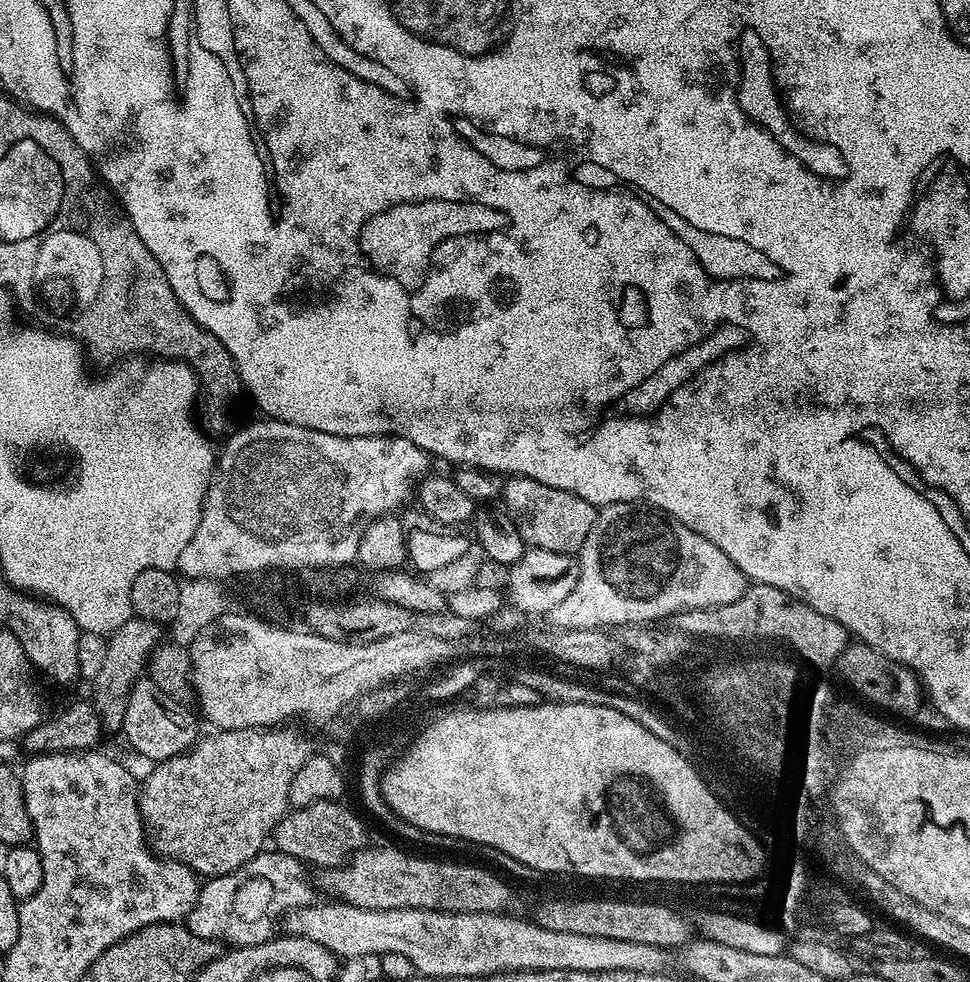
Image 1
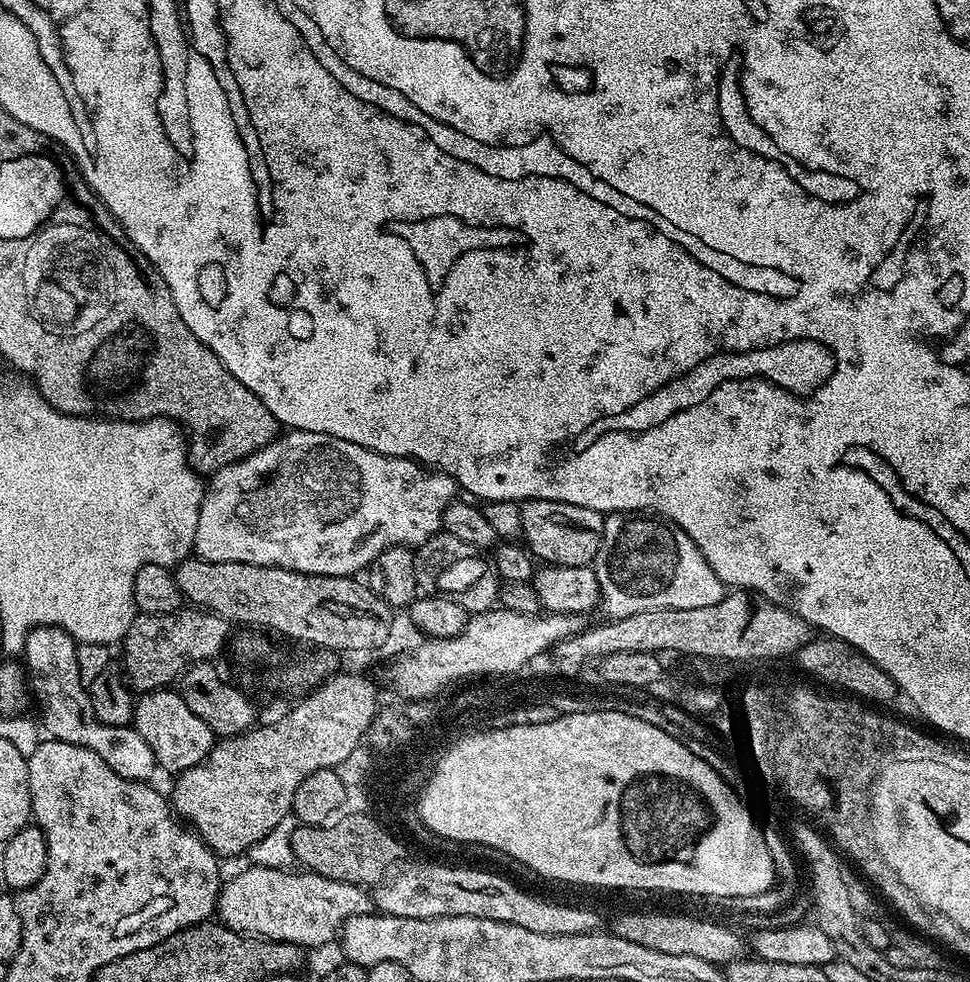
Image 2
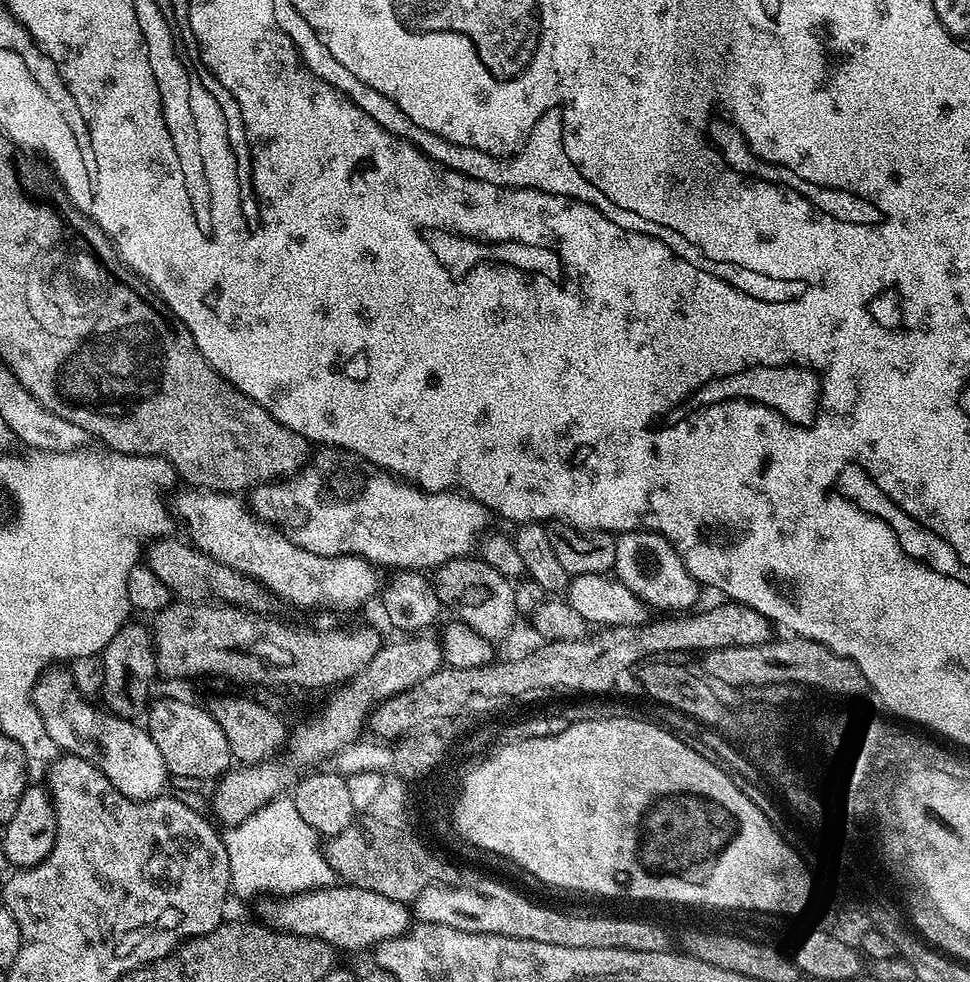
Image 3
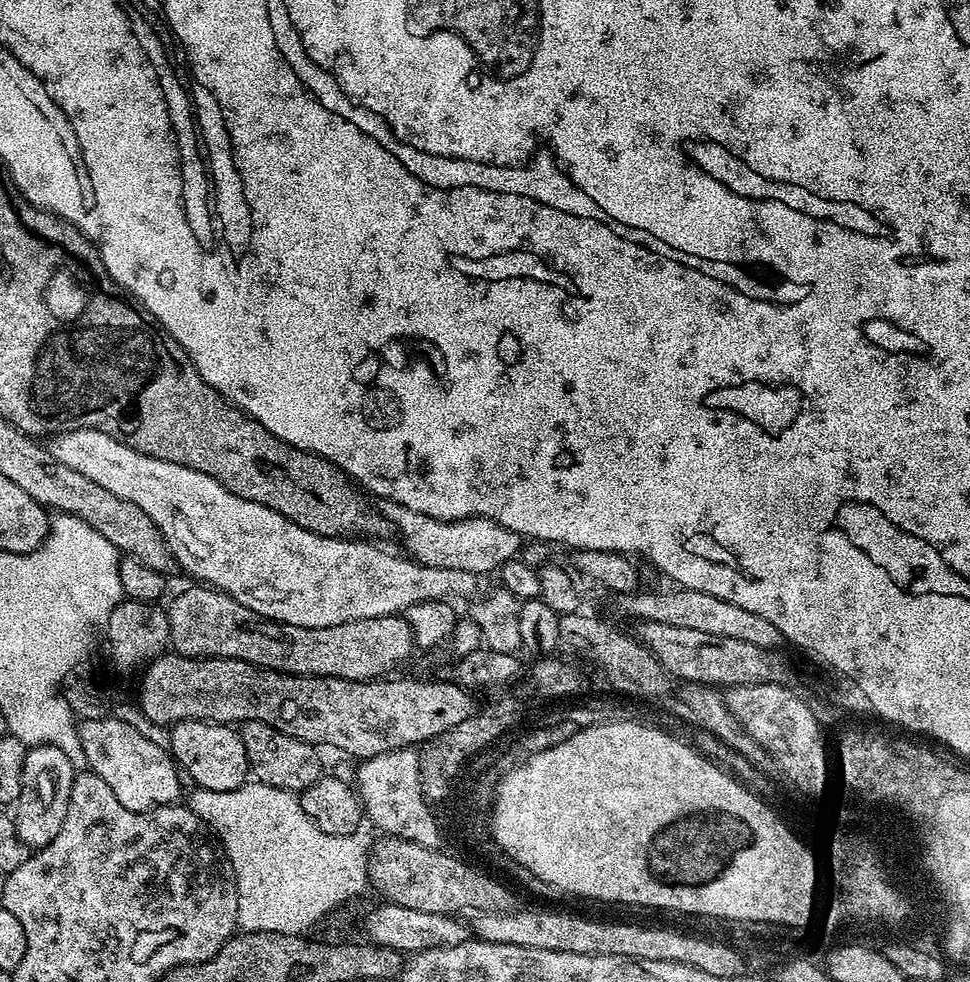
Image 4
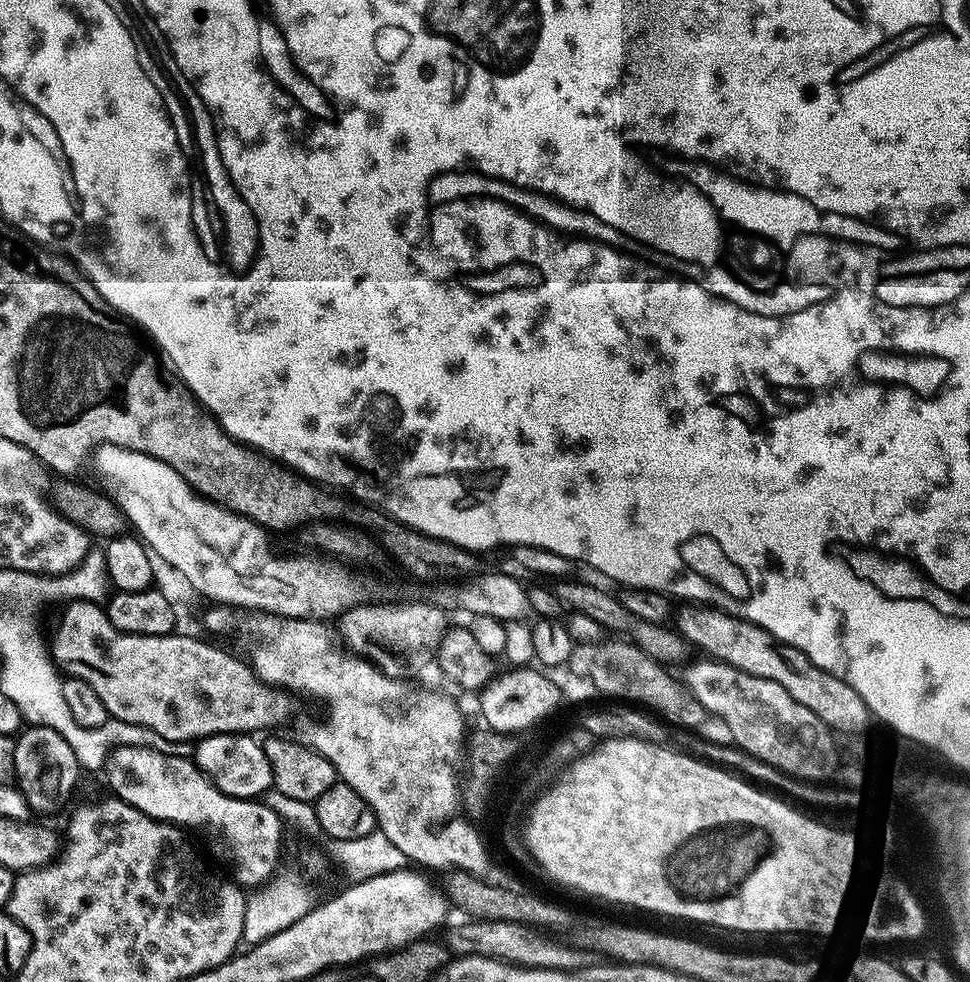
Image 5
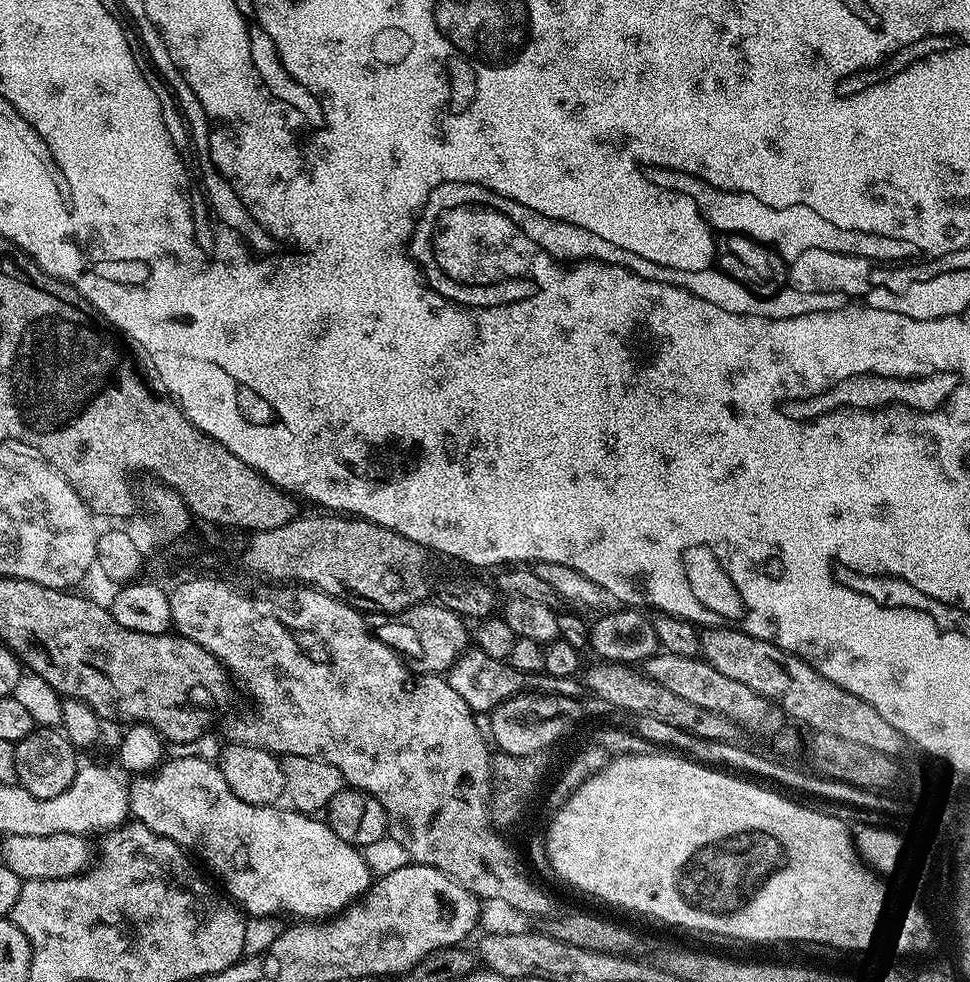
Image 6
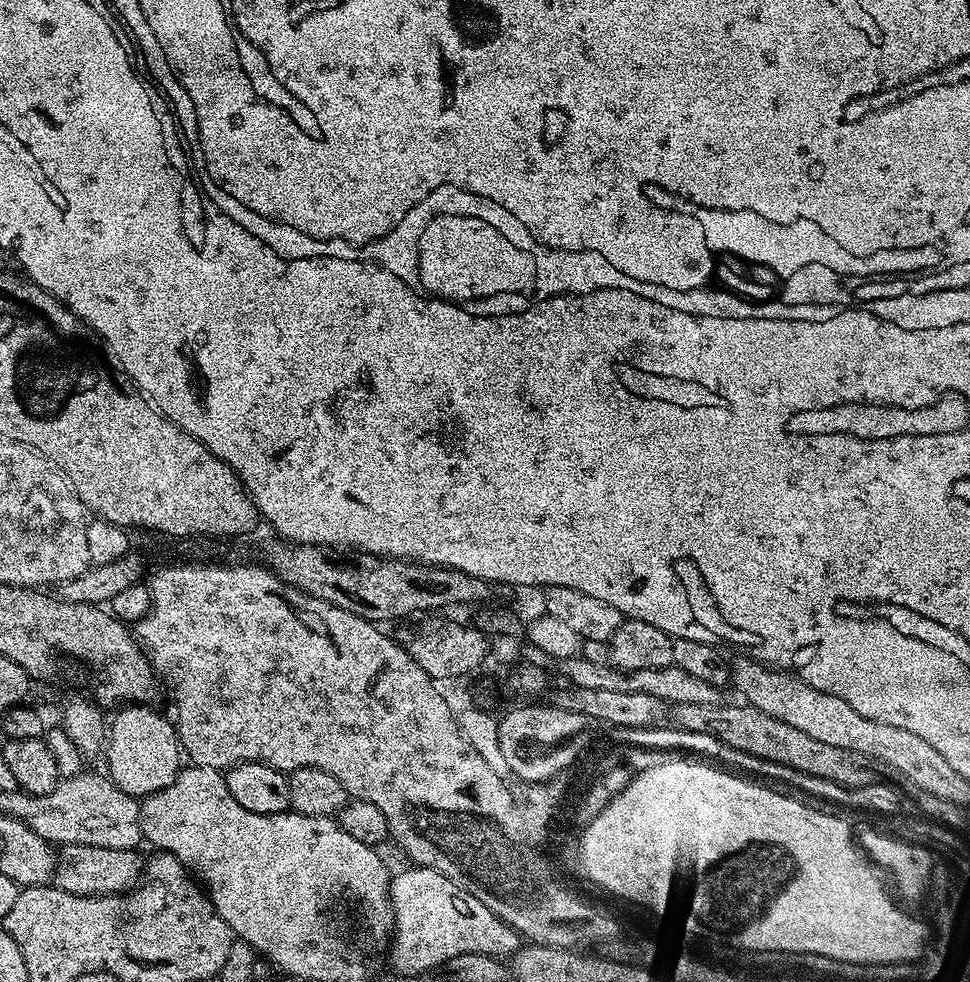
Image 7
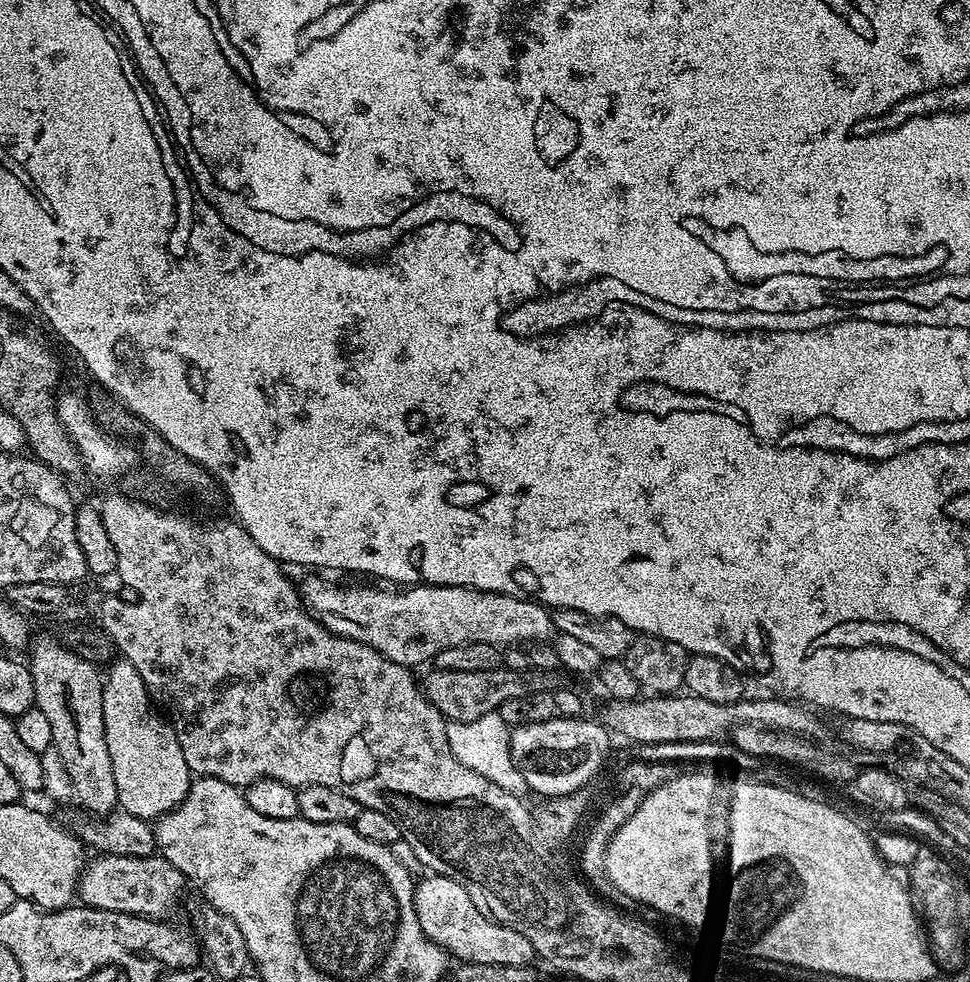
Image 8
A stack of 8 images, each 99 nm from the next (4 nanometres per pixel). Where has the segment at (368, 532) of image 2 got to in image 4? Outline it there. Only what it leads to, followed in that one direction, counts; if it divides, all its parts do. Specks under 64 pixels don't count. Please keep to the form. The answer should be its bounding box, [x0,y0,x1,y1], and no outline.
[390,506,521,574]

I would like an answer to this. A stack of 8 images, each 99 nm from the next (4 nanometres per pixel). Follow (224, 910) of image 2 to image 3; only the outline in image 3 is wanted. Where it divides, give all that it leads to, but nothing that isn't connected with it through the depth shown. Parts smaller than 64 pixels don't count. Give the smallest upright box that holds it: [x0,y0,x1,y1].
[268,882,414,953]

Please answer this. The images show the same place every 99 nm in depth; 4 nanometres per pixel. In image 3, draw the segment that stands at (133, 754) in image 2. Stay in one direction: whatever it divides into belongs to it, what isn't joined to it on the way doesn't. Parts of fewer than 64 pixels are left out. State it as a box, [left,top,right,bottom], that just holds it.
[32,666,170,800]

